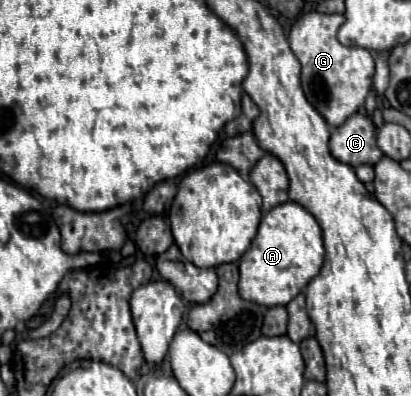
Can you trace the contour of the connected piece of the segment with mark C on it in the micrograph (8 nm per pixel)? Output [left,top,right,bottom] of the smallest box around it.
[330,114,384,166]

